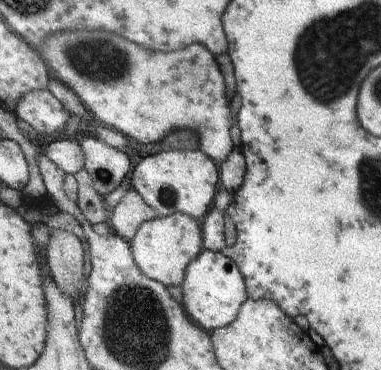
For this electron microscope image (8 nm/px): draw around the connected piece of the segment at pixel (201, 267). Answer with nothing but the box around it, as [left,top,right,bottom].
[182,249,250,331]

